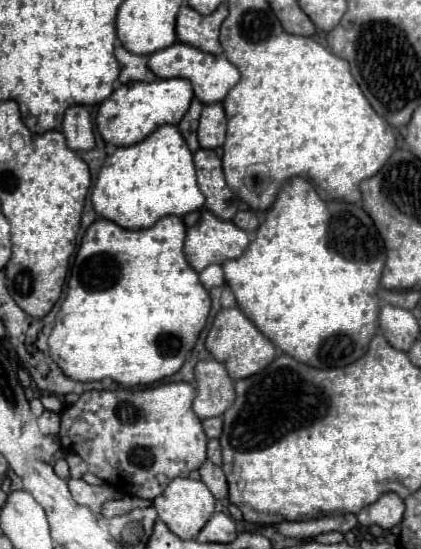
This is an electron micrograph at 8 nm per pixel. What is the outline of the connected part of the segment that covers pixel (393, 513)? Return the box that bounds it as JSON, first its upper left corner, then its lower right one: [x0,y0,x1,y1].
[358,493,404,529]

